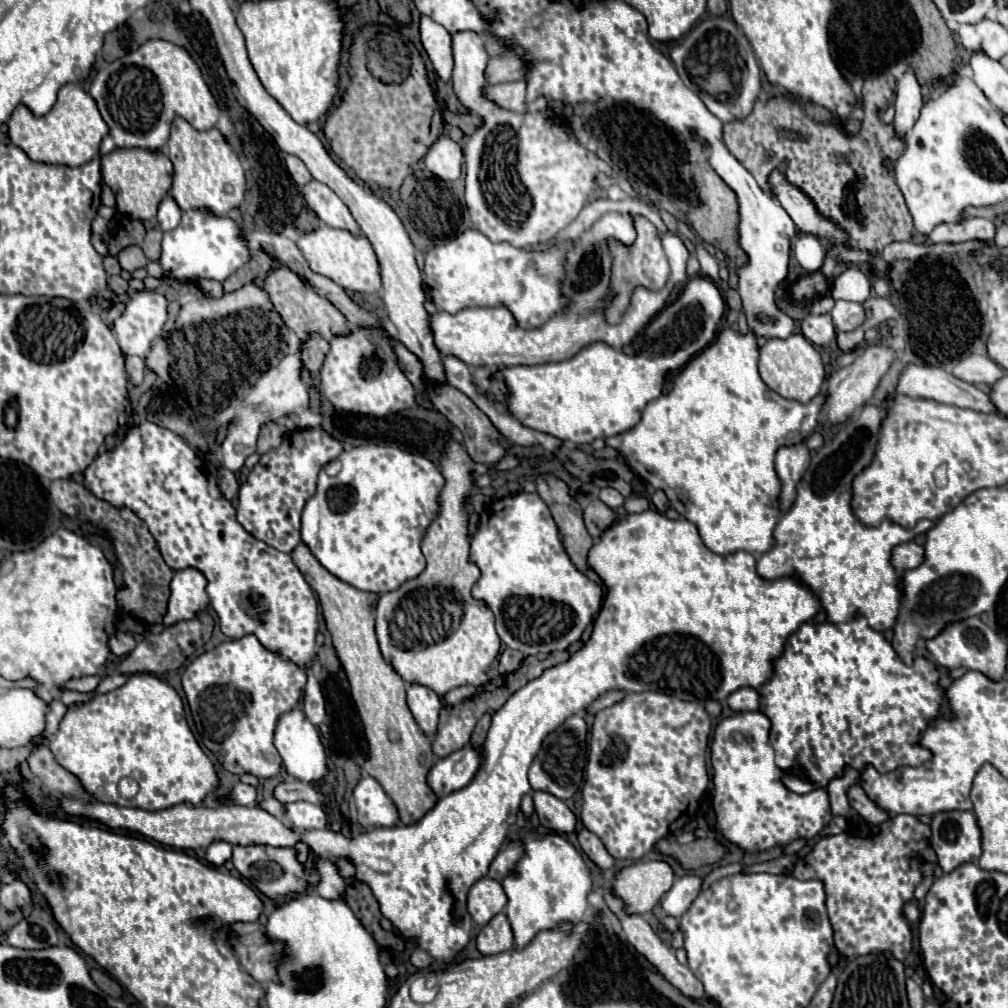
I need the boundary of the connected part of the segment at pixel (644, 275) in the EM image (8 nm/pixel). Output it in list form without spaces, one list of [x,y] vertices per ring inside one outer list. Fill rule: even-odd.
[[[636,216],[636,232],[638,232],[638,238],[630,248],[626,248],[618,242],[610,244],[610,252],[614,256],[614,266],[612,266],[612,302],[606,310],[606,316],[608,316],[608,322],[612,322],[612,324],[616,324],[620,320],[620,314],[626,310],[630,294],[636,286],[644,286],[648,290],[660,290],[666,284],[668,274],[670,274],[670,266],[664,256],[664,250],[662,250],[660,238],[658,238],[658,230],[644,216]]]

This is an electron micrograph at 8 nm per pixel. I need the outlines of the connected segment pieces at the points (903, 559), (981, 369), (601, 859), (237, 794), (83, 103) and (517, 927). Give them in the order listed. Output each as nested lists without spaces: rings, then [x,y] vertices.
[[[904,542],[892,550],[892,564],[898,574],[918,568],[924,562],[924,548],[916,542]]]
[[[968,356],[966,360],[962,360],[954,372],[956,378],[964,380],[964,382],[972,382],[972,384],[988,384],[992,386],[996,380],[1000,380],[1006,372],[996,364],[992,362],[988,356]]]
[[[584,828],[584,830],[578,832],[578,844],[580,844],[580,848],[586,852],[586,856],[588,856],[596,866],[600,866],[600,868],[604,868],[604,870],[614,866],[614,858],[606,852],[602,840],[600,840],[596,834],[592,834],[590,830]]]
[[[238,782],[232,790],[232,802],[234,804],[242,804],[242,806],[252,806],[256,804],[256,788]]]
[[[64,84],[58,92],[54,108],[44,116],[34,116],[26,106],[18,106],[8,120],[8,136],[12,144],[20,146],[32,160],[46,164],[80,166],[98,156],[100,142],[108,134],[96,100],[80,84]]]
[[[552,832],[542,838],[528,834],[522,838],[522,848],[524,856],[516,862],[512,874],[502,880],[502,888],[508,896],[504,912],[514,930],[518,948],[524,948],[540,930],[554,928],[562,920],[580,922],[592,888],[592,876],[582,854],[562,834]]]

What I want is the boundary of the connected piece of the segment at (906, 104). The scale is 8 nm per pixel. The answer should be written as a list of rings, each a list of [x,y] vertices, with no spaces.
[[[906,72],[896,88],[896,114],[894,114],[894,134],[900,140],[906,140],[906,134],[916,124],[922,108],[922,88],[912,72]]]

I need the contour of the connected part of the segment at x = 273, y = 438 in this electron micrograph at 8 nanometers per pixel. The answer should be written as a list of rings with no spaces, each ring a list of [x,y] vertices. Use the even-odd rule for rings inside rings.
[[[274,420],[266,422],[262,426],[262,430],[260,430],[260,436],[258,436],[258,454],[264,454],[270,448],[276,448],[282,442],[286,432],[288,430],[286,430],[286,426],[282,422],[274,422]]]

